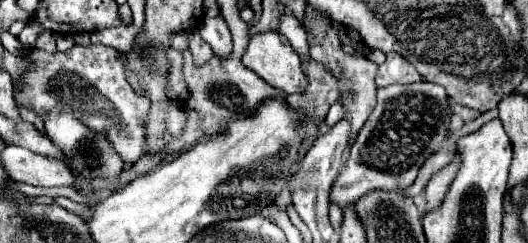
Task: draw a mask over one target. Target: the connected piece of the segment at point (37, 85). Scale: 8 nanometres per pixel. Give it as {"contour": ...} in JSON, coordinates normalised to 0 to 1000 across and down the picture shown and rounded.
{"contour":[[[170,177],[167,193],[140,185],[133,210],[106,226],[76,202],[49,202],[42,235],[57,235],[61,284],[49,309],[49,383],[30,383],[34,432],[49,407],[49,432],[64,432],[80,481],[87,481],[95,449],[125,449],[125,465],[155,481],[170,531],[201,547],[220,630],[227,630],[239,671],[258,671],[269,646],[277,572],[269,465],[277,465],[284,416],[277,416],[277,399],[261,399],[254,366],[246,366],[235,300],[235,243],[220,202],[193,177]]]}

